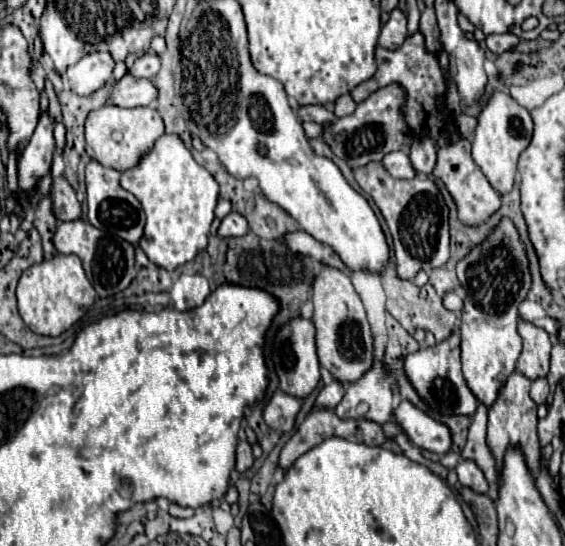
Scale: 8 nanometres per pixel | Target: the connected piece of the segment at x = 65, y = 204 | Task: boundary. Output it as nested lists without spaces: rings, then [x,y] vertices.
[[[65,177],[55,179],[53,183],[53,213],[57,219],[61,221],[75,221],[81,217],[81,205],[75,197],[73,187],[69,185],[69,181]]]

